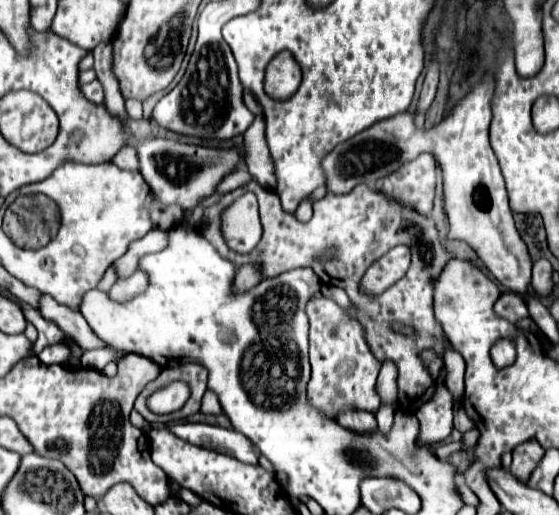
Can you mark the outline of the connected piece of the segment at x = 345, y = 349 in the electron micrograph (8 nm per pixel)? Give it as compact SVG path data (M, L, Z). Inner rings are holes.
M323 296L311 298L307 302L307 316L309 316L309 360L311 360L311 380L307 384L307 404L313 408L319 408L325 416L337 418L339 410L343 408L363 408L367 412L379 410L379 396L375 392L375 380L381 368L381 362L371 354L365 338L363 328L357 320L347 320L343 308L335 304L333 300L327 300Z

